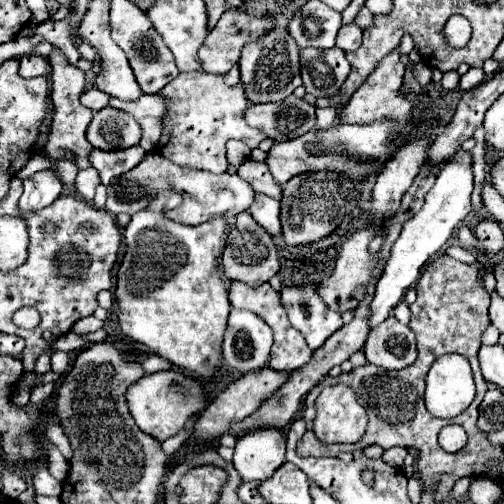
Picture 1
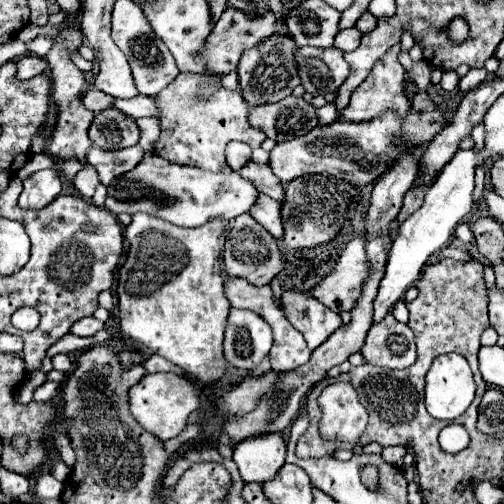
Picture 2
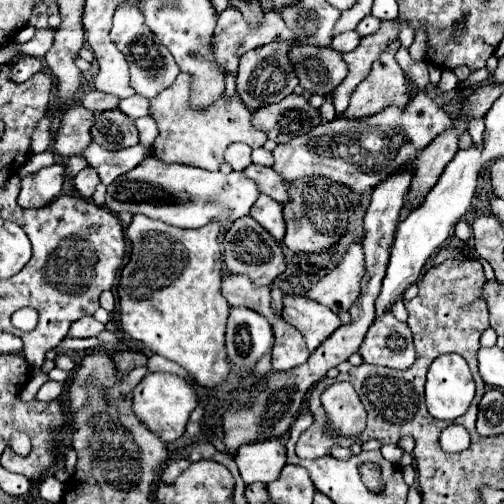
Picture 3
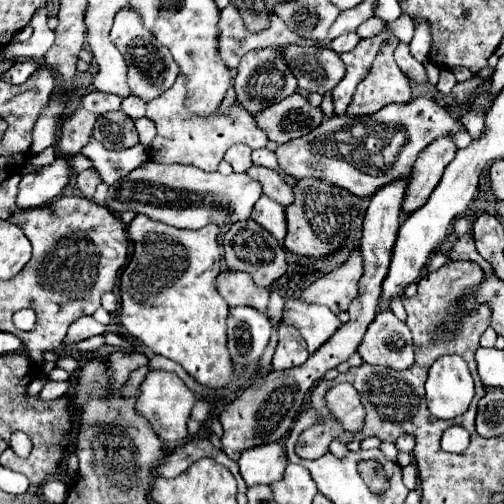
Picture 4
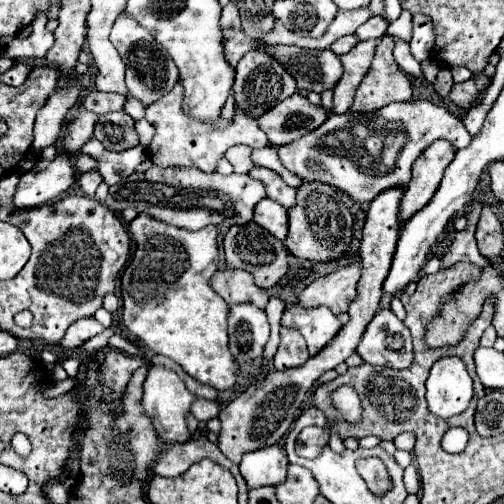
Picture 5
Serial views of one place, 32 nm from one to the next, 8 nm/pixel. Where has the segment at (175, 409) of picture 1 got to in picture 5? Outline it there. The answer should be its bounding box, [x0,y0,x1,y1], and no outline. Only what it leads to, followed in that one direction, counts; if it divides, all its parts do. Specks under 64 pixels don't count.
[142,366,196,442]

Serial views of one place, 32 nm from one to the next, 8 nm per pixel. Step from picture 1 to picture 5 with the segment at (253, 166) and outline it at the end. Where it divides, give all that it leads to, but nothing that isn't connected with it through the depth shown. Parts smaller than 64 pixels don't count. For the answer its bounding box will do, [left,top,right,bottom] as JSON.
[248,166,296,208]

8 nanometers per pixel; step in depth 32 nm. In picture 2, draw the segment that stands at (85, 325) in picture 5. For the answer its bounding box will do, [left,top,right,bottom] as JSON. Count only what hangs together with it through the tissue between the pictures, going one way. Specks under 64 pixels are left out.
[72,316,104,336]

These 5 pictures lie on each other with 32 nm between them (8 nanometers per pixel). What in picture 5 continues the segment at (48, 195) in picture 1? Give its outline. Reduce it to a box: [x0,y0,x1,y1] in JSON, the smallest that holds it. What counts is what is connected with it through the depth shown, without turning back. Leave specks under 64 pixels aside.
[14,154,74,208]

